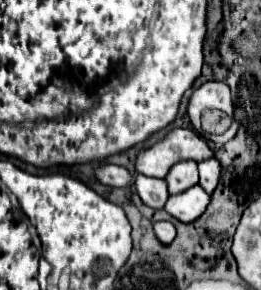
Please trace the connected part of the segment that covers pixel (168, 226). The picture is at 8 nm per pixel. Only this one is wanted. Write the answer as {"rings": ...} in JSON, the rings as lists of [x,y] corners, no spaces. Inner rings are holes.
{"rings":[[[154,222],[154,234],[162,244],[170,244],[176,236],[172,222]]]}

